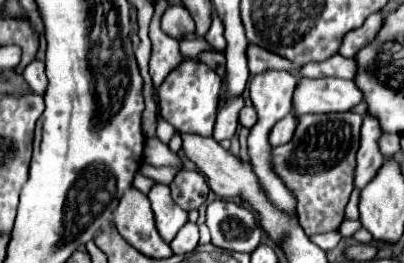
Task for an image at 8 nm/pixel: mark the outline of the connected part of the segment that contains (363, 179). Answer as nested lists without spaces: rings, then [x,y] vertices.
[[[364,117],[362,133],[360,133],[360,149],[356,153],[356,169],[354,169],[354,187],[362,189],[370,183],[370,177],[378,171],[384,157],[378,153],[378,137],[382,131],[378,129],[378,121],[374,117]]]

